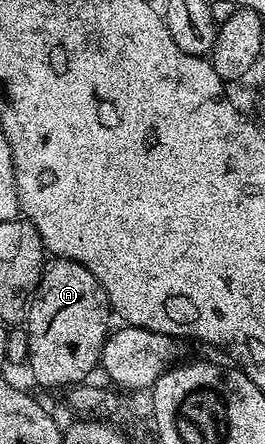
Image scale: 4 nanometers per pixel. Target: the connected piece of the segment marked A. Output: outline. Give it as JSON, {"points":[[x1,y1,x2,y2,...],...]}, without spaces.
{"points":[[63,257,47,260,24,318,31,375,50,389,83,384,89,378,86,376,99,368,102,348,112,332,110,317,112,310,108,295,88,267]]}

